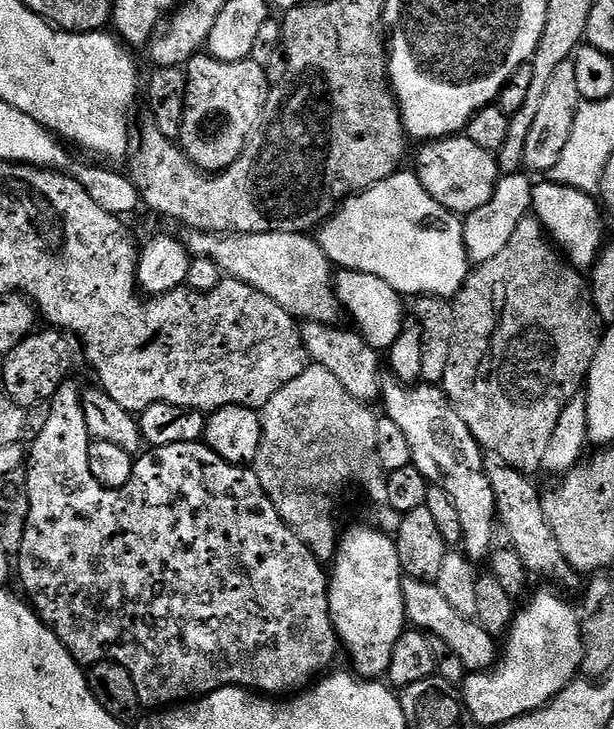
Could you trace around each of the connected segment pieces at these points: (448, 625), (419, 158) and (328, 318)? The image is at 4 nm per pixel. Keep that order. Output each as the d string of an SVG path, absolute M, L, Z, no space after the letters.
M405 577L401 584L407 621L413 627L444 640L453 657L462 662L465 671L469 673L489 671L497 663L498 644L495 637L487 634L476 621L458 614L450 602L443 597L440 588L435 583L422 583L421 580Z
M466 134L443 136L440 140L421 143L417 148L420 149L416 152L414 171L434 202L461 218L472 213L468 209L468 198L476 202L477 208L490 202L496 189L496 181L502 176L497 157L493 153L482 150L482 146L474 146L474 142L470 142Z
M193 231L191 235L187 237L186 247L193 257L206 256L213 260L225 277L241 280L266 294L266 298L274 298L291 316L323 326L335 325L336 319L342 316L340 303L336 301L334 265L320 249L319 239L303 232L213 234Z

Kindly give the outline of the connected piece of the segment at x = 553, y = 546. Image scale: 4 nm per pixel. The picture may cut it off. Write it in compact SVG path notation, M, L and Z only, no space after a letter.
M493 452L485 453L484 469L491 482L491 488L494 490L499 525L509 531L512 546L518 552L526 571L535 577L538 575L556 580L560 585L568 588L576 587L578 579L580 579L579 573L570 566L568 559L562 554L558 540L555 538L549 522L546 521L541 491L536 490L529 481L531 479L525 473L510 467Z

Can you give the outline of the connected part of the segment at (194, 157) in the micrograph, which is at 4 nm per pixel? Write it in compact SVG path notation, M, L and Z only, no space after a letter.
M197 54L186 65L186 87L182 93L184 116L178 125L178 144L188 160L205 174L223 172L249 147L248 135L259 122L264 103L268 100L268 76L263 66L254 61L249 58L238 62L222 62L207 54Z

